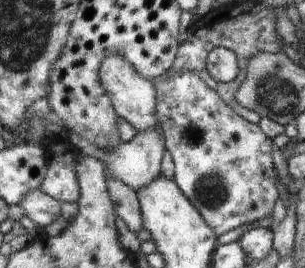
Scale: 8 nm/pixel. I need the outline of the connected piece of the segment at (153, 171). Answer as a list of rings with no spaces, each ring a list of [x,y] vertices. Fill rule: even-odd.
[[[157,131],[137,132],[131,142],[123,142],[121,145],[108,151],[101,151],[95,144],[81,139],[74,133],[69,135],[69,142],[73,145],[74,151],[97,158],[104,164],[104,170],[109,172],[109,177],[114,177],[123,182],[135,193],[152,184],[161,175],[160,163],[166,148],[162,133]]]

